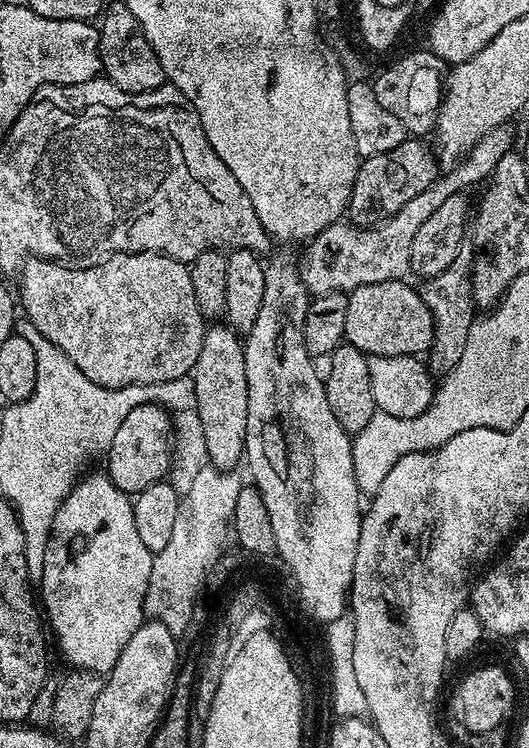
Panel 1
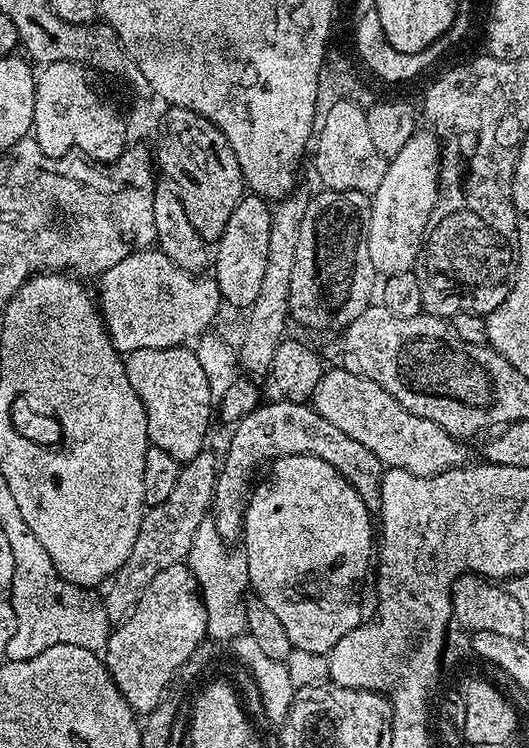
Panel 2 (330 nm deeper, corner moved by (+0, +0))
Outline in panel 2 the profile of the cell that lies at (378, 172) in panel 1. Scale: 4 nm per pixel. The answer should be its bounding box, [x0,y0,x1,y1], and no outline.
[288,190,378,333]

